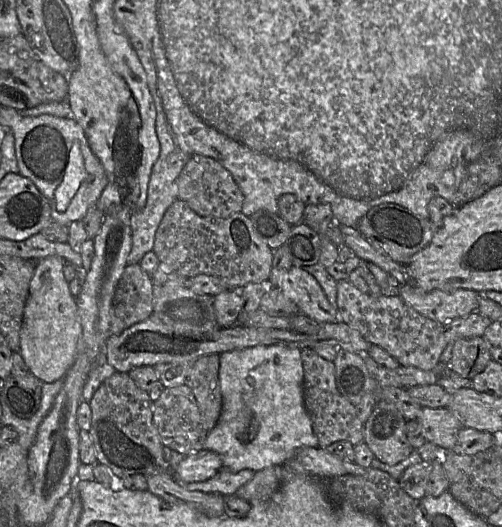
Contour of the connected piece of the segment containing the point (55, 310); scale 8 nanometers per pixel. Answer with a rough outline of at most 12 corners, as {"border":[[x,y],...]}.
{"border":[[57,255],[36,262],[19,353],[44,383],[65,377],[82,334]]}

